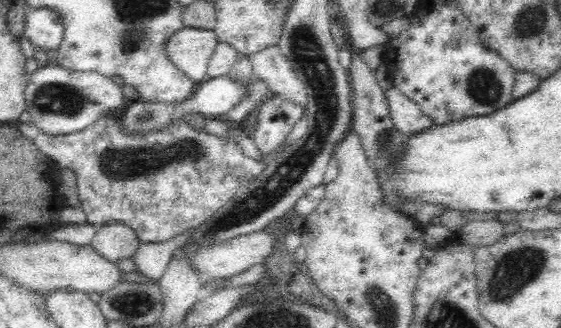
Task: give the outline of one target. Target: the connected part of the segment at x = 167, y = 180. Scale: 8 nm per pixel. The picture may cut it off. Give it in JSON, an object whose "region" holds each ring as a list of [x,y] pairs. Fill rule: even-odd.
{"region":[[[119,112],[114,114],[103,116],[99,118],[94,124],[88,125],[84,130],[73,132],[70,134],[52,135],[44,134],[32,121],[16,123],[22,136],[30,139],[44,154],[47,154],[50,158],[53,158],[61,168],[71,168],[74,171],[77,184],[78,198],[80,199],[81,209],[86,213],[87,222],[94,226],[105,225],[111,222],[122,223],[138,237],[138,244],[140,243],[161,243],[166,242],[174,238],[182,232],[186,232],[191,229],[195,229],[200,226],[205,220],[208,220],[217,210],[220,210],[227,202],[230,202],[234,195],[238,192],[241,186],[244,186],[247,182],[252,182],[261,172],[266,168],[269,160],[275,159],[282,151],[275,153],[269,153],[265,155],[261,162],[257,162],[256,158],[248,157],[242,151],[242,147],[238,145],[237,141],[223,139],[222,137],[215,136],[214,134],[205,131],[196,131],[190,127],[188,123],[182,123],[181,125],[170,125],[163,131],[152,131],[147,135],[126,135],[120,131],[120,116]]]}

